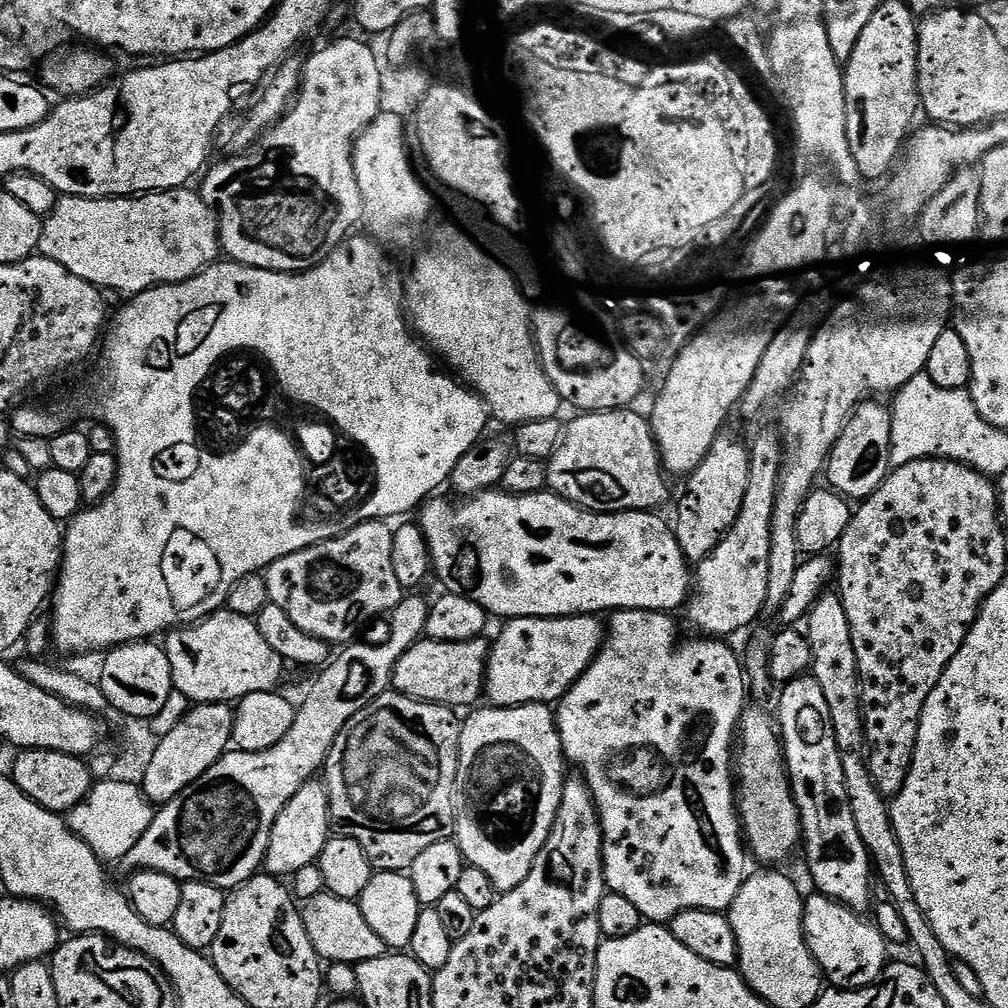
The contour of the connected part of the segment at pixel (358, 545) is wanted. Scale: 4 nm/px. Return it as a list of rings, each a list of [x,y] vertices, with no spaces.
[[[368,520],[343,532],[335,540],[298,550],[286,558],[278,558],[266,569],[268,598],[286,610],[286,618],[306,634],[325,640],[329,646],[347,646],[357,639],[360,627],[375,616],[387,617],[400,605],[406,592],[394,574],[394,528],[383,520]]]

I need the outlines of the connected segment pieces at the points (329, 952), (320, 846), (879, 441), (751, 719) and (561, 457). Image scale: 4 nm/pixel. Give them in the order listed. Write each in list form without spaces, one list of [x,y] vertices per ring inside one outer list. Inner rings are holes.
[[[325,891],[318,898],[310,898],[302,908],[306,934],[310,934],[310,942],[320,956],[321,961],[329,965],[357,965],[370,962],[374,958],[385,955],[386,945],[374,930],[370,930],[370,922],[362,914],[359,903],[346,898],[338,898]]]
[[[313,778],[300,787],[294,798],[290,798],[290,802],[274,822],[263,862],[267,875],[291,878],[295,872],[302,870],[302,866],[317,863],[328,839],[330,839],[328,791],[324,789],[319,779]]]
[[[865,402],[856,409],[856,415],[844,428],[838,442],[828,455],[826,465],[827,487],[837,497],[849,502],[863,502],[872,497],[889,472],[893,471],[890,462],[890,438],[892,437],[892,414],[887,407]],[[856,500],[856,501],[855,501]]]
[[[749,707],[740,718],[734,776],[738,781],[738,815],[747,851],[764,863],[761,865],[780,866],[795,848],[797,851],[801,847],[800,815],[792,797],[792,783],[788,780],[784,745],[780,743],[777,725],[773,717],[771,720],[756,708]]]
[[[631,409],[614,412],[590,412],[577,415],[577,420],[565,427],[564,438],[557,446],[555,454],[546,462],[546,488],[555,496],[560,496],[570,504],[583,508],[586,512],[614,513],[655,511],[666,503],[670,494],[668,478],[663,469],[663,461],[653,438],[651,425],[642,420]]]

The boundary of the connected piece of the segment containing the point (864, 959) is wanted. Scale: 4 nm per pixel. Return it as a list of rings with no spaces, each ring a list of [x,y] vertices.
[[[809,895],[804,902],[804,937],[806,946],[819,966],[823,979],[833,989],[855,990],[869,988],[884,975],[889,963],[889,943],[884,940],[880,929],[871,919],[831,900],[828,896]]]

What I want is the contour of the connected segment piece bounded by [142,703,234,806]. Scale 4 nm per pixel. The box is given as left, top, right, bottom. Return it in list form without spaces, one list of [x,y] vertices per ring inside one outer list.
[[[227,703],[223,704],[196,704],[189,707],[182,722],[170,730],[170,734],[160,736],[154,758],[147,767],[146,776],[142,785],[144,797],[152,801],[153,805],[169,804],[182,790],[192,787],[210,766],[220,761],[232,744],[234,730],[234,712]]]

